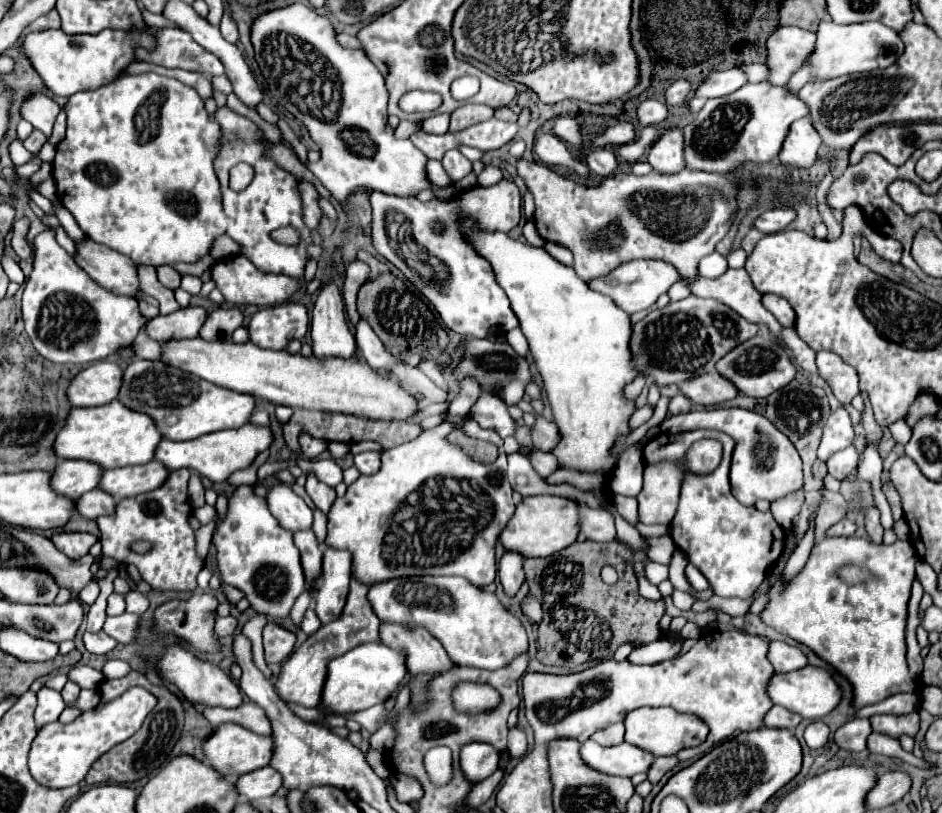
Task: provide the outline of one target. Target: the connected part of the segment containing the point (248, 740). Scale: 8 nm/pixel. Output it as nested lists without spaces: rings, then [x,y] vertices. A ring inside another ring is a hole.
[[[226,722],[222,726],[218,726],[218,730],[214,730],[214,734],[202,744],[202,752],[210,764],[210,768],[214,768],[218,774],[222,774],[228,780],[236,780],[238,776],[264,768],[270,762],[272,756],[272,738],[270,736],[260,736],[254,734],[250,730],[246,730],[240,724],[234,722]]]

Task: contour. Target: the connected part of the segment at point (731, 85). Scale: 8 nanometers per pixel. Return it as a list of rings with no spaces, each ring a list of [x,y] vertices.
[[[738,68],[724,70],[724,72],[712,72],[694,90],[694,98],[720,98],[726,94],[732,94],[744,84],[746,84],[746,76]]]

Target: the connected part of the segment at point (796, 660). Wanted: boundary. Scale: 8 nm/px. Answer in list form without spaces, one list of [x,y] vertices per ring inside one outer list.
[[[770,642],[768,660],[776,672],[790,672],[806,666],[806,656],[796,648],[788,646],[786,642]]]

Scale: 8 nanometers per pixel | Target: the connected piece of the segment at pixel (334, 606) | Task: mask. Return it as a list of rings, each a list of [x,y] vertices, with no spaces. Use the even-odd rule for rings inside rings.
[[[324,550],[322,578],[316,592],[316,614],[322,624],[336,620],[346,604],[350,584],[350,554]]]

